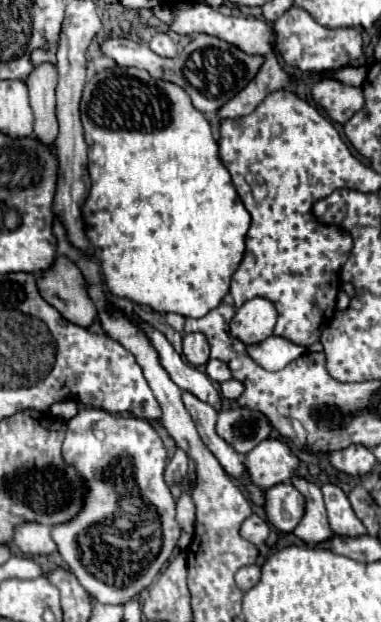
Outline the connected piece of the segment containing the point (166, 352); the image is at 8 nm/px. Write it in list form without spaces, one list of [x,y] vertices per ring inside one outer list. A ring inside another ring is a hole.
[[[141,323],[141,327],[145,329],[147,337],[153,341],[153,347],[159,353],[161,365],[171,375],[171,379],[183,391],[193,393],[197,399],[201,399],[201,401],[213,405],[217,411],[221,411],[223,399],[221,399],[221,393],[213,387],[211,379],[205,373],[201,373],[199,369],[189,367],[187,363],[183,363],[181,361],[181,355],[177,355],[175,349],[169,345],[169,341],[165,341],[165,335],[163,333],[157,333],[157,329],[153,329],[151,325],[145,325],[145,323]]]

